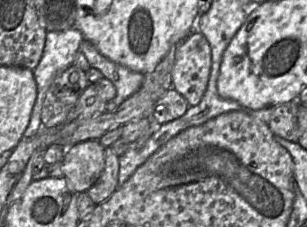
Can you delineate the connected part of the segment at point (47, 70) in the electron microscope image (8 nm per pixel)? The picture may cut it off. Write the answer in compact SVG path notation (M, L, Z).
M74 27L63 31L47 31L43 55L33 70L37 97L23 138L34 136L42 127L41 109L46 92L53 80L74 64L83 39L82 33Z

